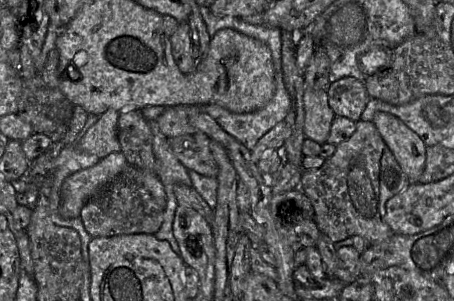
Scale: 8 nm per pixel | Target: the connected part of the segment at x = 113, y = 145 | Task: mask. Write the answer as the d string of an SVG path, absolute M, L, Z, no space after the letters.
M114 109L104 112L75 145L100 159L111 153L120 152L121 146L118 138L119 113Z

